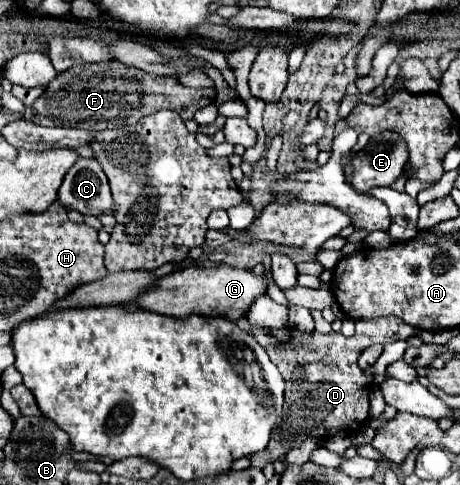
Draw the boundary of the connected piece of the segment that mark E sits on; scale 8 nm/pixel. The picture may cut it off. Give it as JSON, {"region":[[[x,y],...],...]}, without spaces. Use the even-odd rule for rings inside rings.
{"region":[[[385,131],[379,135],[373,135],[367,143],[365,149],[357,151],[355,157],[351,159],[351,187],[355,187],[355,191],[359,193],[369,193],[373,187],[389,187],[401,173],[405,167],[405,159],[409,159],[407,151],[405,151],[405,143],[401,143],[401,137],[393,131]]]}

